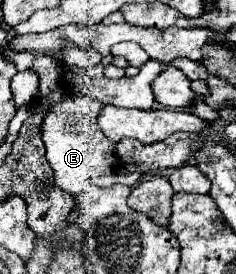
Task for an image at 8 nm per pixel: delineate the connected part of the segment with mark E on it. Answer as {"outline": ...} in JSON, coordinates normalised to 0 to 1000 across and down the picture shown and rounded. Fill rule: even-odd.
{"outline":[[[280,339],[271,361],[220,398],[178,456],[178,515],[195,529],[195,580],[229,624],[229,675],[297,712],[347,704],[381,675],[458,682],[483,668],[576,675],[593,631],[542,631],[492,573],[492,536],[415,471],[415,412],[432,376],[398,354],[339,339]]]}

